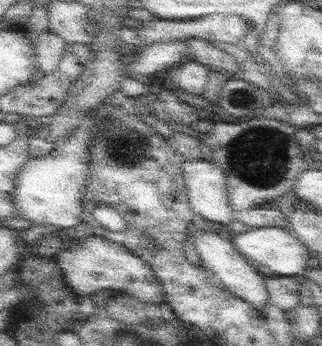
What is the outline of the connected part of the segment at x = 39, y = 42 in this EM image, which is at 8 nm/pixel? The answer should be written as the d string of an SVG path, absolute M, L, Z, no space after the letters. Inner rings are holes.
M53 29L34 38L39 75L50 75L60 66L66 47L66 40Z

